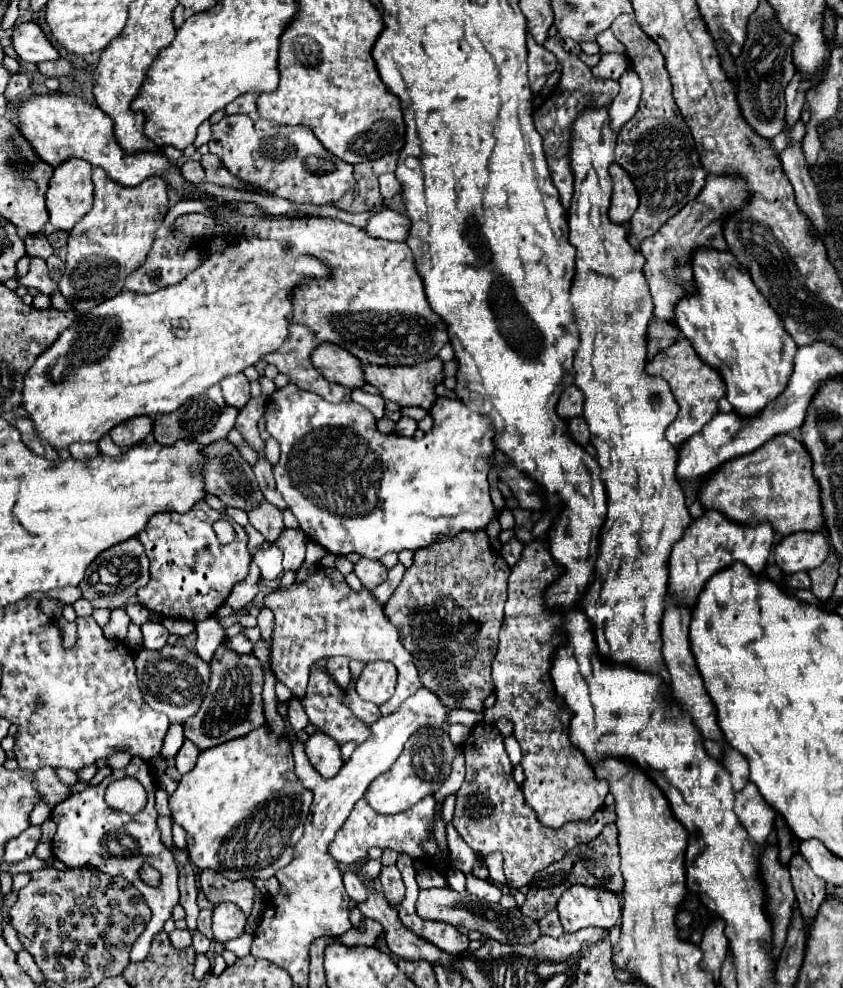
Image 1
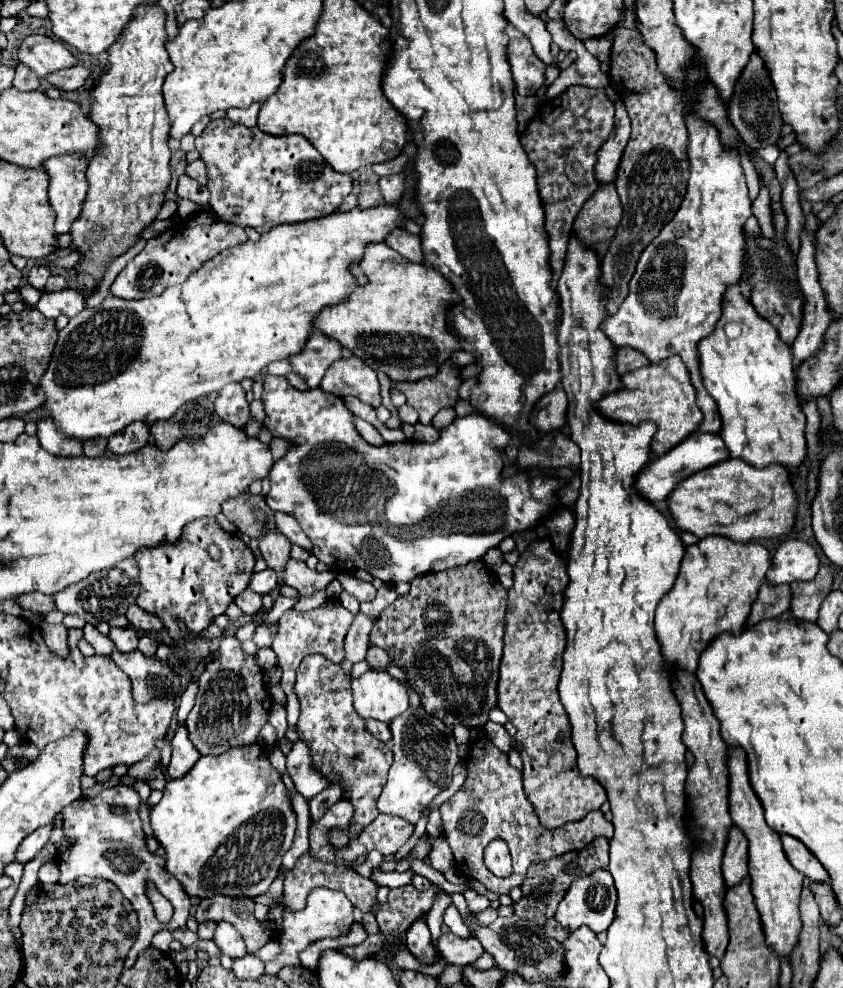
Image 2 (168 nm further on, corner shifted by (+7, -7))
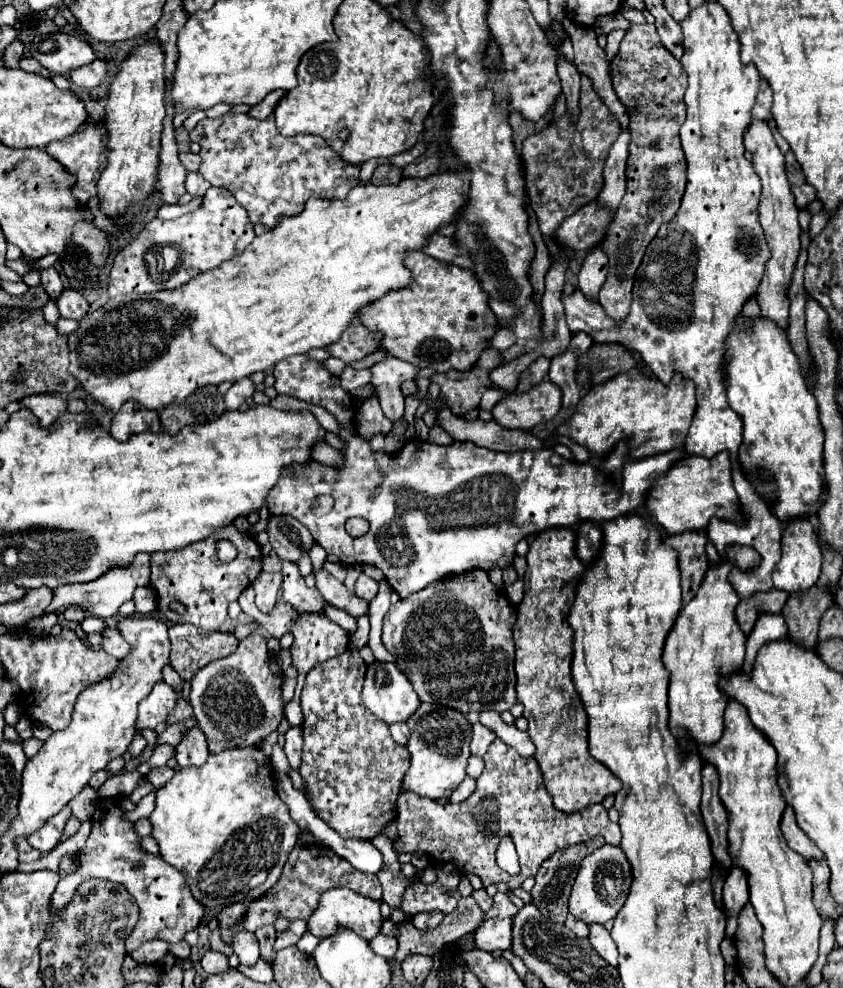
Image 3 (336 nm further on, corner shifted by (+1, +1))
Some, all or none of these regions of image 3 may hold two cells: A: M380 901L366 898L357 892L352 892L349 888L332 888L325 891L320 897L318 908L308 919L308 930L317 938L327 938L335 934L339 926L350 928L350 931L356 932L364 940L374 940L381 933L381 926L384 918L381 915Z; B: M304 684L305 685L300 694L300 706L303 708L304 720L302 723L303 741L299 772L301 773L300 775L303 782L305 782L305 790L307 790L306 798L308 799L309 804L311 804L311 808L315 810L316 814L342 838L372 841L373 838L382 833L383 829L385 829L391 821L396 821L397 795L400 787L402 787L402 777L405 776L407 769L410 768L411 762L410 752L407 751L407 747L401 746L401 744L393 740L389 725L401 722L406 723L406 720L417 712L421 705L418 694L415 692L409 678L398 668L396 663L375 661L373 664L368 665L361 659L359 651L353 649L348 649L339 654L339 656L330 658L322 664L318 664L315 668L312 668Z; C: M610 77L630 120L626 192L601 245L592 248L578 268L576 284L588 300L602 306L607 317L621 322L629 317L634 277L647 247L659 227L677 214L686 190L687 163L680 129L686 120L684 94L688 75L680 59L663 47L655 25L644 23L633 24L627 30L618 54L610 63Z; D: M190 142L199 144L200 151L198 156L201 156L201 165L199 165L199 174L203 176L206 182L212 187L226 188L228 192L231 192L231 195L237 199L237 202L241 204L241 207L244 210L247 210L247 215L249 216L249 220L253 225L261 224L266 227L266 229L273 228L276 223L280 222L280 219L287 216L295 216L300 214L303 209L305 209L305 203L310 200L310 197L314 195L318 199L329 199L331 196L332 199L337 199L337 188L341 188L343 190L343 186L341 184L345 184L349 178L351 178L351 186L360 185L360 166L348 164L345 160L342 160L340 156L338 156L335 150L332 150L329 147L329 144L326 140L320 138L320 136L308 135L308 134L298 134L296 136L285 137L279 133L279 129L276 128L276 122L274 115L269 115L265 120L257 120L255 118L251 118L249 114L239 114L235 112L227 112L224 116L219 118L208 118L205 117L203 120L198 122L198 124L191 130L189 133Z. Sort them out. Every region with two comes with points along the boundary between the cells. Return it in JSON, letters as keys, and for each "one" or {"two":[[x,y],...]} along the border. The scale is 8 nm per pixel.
{"A":"one","B":{"two":[[368,665],[361,689],[362,703],[388,725]]},"C":{"two":[[601,245],[607,256],[607,273],[597,294],[598,302]]},"D":"one"}

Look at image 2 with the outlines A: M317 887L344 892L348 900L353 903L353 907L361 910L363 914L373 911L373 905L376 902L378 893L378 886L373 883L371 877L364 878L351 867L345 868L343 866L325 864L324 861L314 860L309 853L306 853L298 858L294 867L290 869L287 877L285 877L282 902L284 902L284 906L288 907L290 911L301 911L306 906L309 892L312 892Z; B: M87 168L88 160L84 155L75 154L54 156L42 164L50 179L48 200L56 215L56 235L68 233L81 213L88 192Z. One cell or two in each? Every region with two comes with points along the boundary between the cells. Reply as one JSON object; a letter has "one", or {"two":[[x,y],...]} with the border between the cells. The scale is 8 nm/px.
{"A":"one","B":"one"}

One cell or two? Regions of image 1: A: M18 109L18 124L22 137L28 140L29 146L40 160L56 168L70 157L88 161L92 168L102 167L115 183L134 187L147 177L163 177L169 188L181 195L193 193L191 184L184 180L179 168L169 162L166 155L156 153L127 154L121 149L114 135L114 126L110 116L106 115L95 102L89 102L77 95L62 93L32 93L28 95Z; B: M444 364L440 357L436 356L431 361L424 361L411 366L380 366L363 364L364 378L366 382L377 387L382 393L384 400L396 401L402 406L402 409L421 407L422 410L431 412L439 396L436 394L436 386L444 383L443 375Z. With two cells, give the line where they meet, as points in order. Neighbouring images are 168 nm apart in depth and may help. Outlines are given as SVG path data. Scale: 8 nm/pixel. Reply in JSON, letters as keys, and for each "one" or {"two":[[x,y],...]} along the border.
{"A":"one","B":"one"}

